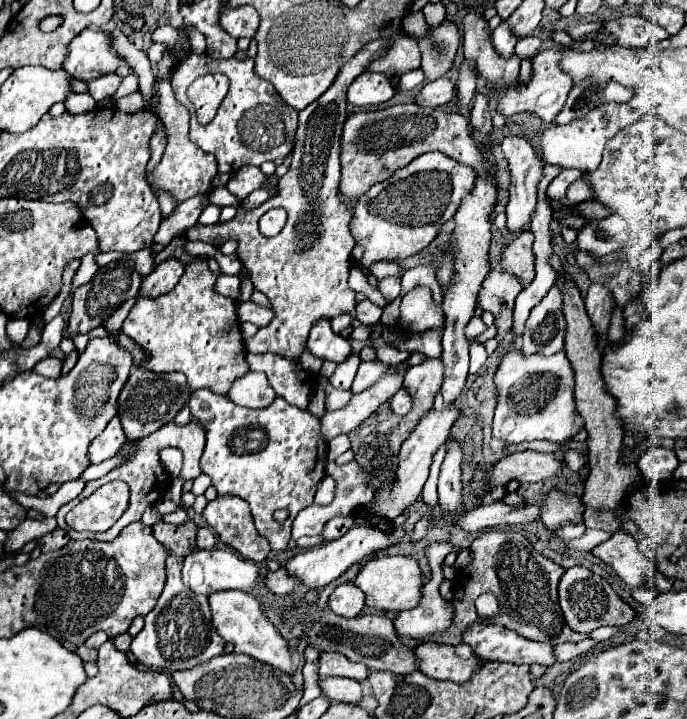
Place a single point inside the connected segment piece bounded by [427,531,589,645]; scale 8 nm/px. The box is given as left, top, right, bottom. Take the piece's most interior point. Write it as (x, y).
(504, 563)

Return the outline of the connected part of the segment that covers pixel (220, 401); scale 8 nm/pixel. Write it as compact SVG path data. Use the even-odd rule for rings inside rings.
M209 389L195 391L189 407L193 419L203 425L207 435L201 471L211 477L219 495L237 495L249 503L255 527L271 543L273 551L287 549L293 519L313 503L317 485L325 477L325 459L319 451L323 443L319 419L289 405L283 397L277 397L269 407L247 409ZM283 507L289 509L289 519L277 523L273 513Z

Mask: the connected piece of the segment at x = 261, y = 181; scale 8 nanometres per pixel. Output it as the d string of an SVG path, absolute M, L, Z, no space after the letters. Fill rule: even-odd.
M241 167L237 173L231 175L227 189L237 197L237 199L245 199L249 193L253 193L255 189L271 189L273 195L279 193L277 185L269 183L269 177L261 173L259 167Z

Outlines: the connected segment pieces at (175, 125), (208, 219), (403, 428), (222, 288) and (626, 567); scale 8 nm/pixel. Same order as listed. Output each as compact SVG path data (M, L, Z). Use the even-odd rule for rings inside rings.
M169 81L159 83L159 119L167 127L167 147L159 165L149 173L147 181L151 183L151 187L167 191L171 197L175 197L177 203L195 195L207 195L211 191L211 179L217 175L217 161L211 153L205 153L203 149L195 147L195 143L191 143L189 113L181 103L175 101Z
M207 205L199 217L199 223L201 225L215 225L219 221L219 213L221 213L221 207L217 205Z
M425 359L421 365L407 369L403 387L413 397L413 407L399 421L399 425L387 435L391 455L399 453L401 443L413 433L423 415L433 409L433 399L439 393L441 383L443 383L443 361L439 359Z
M219 275L217 281L215 281L215 291L219 295L225 295L225 297L231 297L231 299L239 299L239 285L241 285L241 279L237 275Z
M615 533L609 541L597 545L593 549L593 555L603 559L607 565L613 567L613 571L629 585L629 587L641 587L651 577L655 563L639 551L637 541L629 533Z

